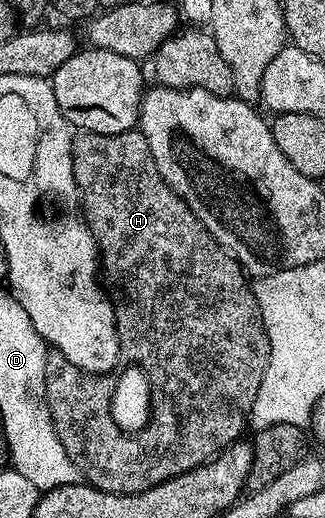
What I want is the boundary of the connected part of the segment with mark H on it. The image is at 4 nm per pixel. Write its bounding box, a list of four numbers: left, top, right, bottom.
[41,130,270,496]

